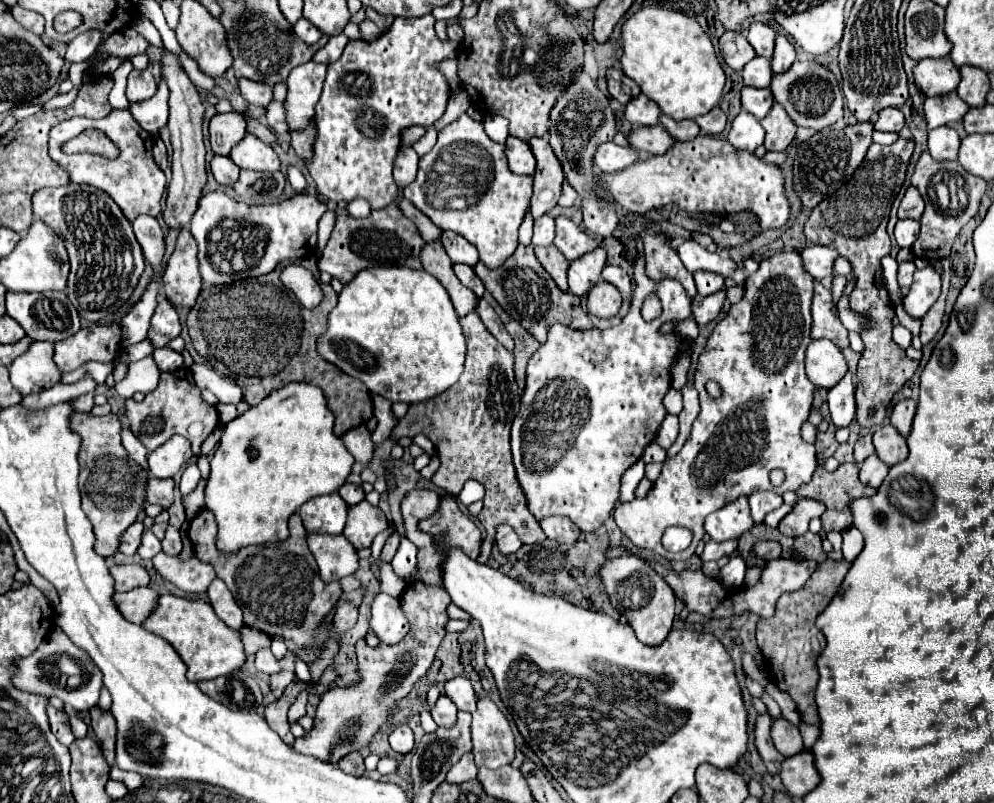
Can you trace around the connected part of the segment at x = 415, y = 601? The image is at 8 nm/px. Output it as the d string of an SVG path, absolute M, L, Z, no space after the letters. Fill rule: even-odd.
M415 581L407 585L399 601L411 625L409 633L391 647L387 647L387 643L369 647L365 639L357 641L355 651L357 651L359 679L347 687L335 687L321 695L313 719L313 729L293 743L295 751L329 763L339 763L345 755L353 751L361 751L371 743L373 735L389 719L397 703L403 697L407 697L413 685L427 673L427 669L433 663L435 651L441 639L445 637L443 627L449 619L445 609L451 603L451 599L443 587Z

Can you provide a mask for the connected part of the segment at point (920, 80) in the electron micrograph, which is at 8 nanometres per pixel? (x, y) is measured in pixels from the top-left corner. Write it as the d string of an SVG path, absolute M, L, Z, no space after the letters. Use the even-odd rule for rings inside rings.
M923 59L913 69L915 85L927 97L945 95L957 89L959 85L959 69L951 63L951 59Z

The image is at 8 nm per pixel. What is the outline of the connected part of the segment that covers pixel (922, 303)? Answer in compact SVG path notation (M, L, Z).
M929 263L925 269L917 269L909 295L905 295L903 299L905 311L911 317L921 319L929 311L929 307L937 301L939 291L941 291L941 277L935 265Z

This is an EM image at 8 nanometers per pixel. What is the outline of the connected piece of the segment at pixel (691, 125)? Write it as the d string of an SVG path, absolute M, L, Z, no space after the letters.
M661 115L661 123L675 141L691 141L691 139L695 139L699 135L699 125L693 119L675 121L675 119L667 117L667 115Z

